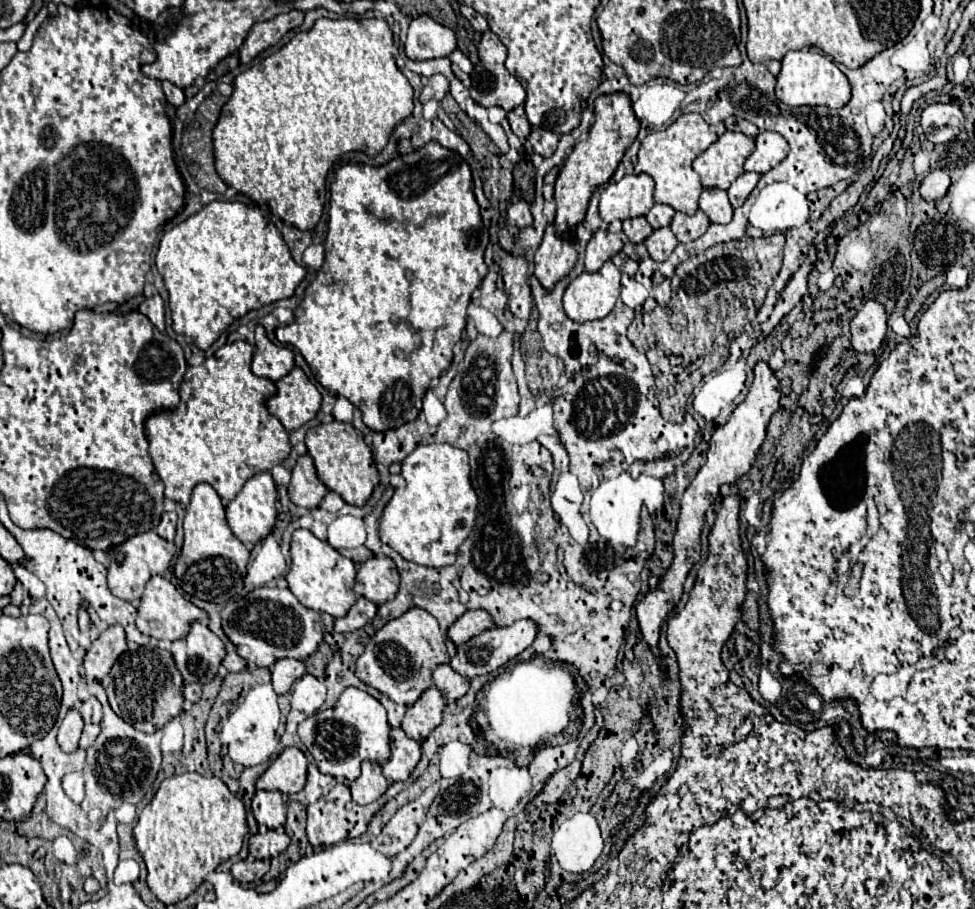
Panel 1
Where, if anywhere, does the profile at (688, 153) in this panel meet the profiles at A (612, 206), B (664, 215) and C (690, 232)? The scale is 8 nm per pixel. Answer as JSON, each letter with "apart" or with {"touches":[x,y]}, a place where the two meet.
{"A":{"touches":[651,178]},"B":{"touches":[667,204]},"C":{"touches":[687,214]}}

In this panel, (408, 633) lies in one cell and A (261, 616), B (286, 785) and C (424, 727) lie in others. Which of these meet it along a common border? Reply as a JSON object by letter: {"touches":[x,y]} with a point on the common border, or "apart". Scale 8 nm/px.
{"A":"apart","B":"apart","C":{"touches":[420,696]}}

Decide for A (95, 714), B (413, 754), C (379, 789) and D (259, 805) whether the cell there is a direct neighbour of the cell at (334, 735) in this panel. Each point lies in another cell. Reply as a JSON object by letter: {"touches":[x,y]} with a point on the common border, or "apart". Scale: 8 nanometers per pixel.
{"A":"apart","B":{"touches":[390,746]},"C":{"touches":[360,768]},"D":"apart"}

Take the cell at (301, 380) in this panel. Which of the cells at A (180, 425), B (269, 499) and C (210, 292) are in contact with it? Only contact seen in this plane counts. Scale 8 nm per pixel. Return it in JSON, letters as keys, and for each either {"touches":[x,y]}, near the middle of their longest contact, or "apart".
{"A":{"touches":[273,414]},"B":"apart","C":"apart"}

